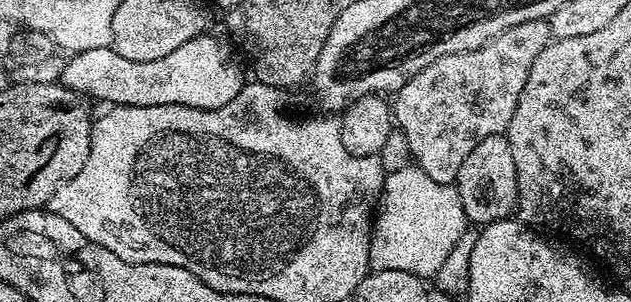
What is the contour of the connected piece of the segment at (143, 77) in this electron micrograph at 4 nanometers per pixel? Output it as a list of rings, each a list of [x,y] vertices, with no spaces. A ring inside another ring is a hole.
[[[210,33],[197,35],[178,46],[173,53],[155,61],[128,61],[114,51],[112,46],[76,51],[63,64],[61,82],[80,97],[100,99],[107,103],[103,105],[181,105],[206,111],[230,108],[233,97],[241,93],[245,76],[231,52],[232,44],[224,39],[218,39]]]

